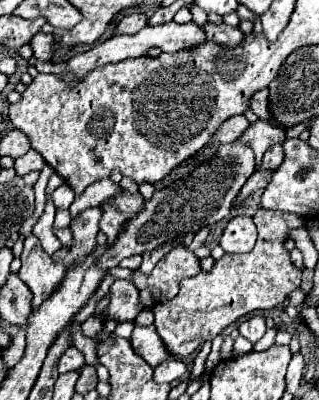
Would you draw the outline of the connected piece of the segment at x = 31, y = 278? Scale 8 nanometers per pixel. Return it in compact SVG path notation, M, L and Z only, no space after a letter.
M33 235L25 239L21 261L19 277L33 291L33 309L37 309L45 299L49 299L49 295L53 295L53 291L57 291L67 269L63 263L53 263L43 251L39 239Z

